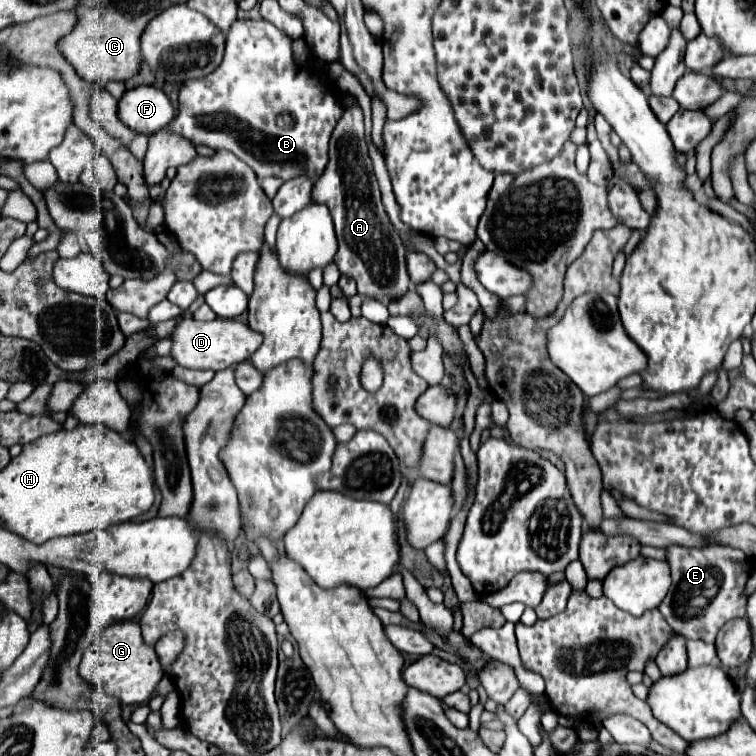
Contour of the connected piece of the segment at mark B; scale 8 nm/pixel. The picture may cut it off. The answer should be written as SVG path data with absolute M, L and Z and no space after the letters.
M237 18L231 28L229 28L229 34L227 34L227 48L225 48L225 60L223 64L203 76L203 78L195 78L195 80L187 80L183 82L181 90L179 90L179 108L177 108L177 114L173 118L173 122L169 122L167 130L169 134L179 134L183 138L187 138L193 146L209 146L213 150L229 150L233 152L239 160L243 160L247 166L251 166L251 170L257 174L257 178L269 178L269 176L275 176L275 178L281 178L283 182L291 180L291 178L297 178L297 176L303 176L307 174L313 182L317 182L321 178L321 174L325 172L325 166L329 162L329 140L331 140L331 134L337 126L337 122L341 120L345 108L339 104L337 96L335 96L337 88L329 82L323 82L319 80L311 70L299 66L293 58L293 40L279 28L275 28L271 22L267 20L253 20L253 18Z

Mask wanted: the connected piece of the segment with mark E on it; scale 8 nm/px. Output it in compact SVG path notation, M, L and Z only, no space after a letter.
M667 546L665 552L673 584L659 604L659 612L677 634L691 640L715 642L717 632L725 622L745 616L747 598L741 596L741 592L751 576L751 560L731 546Z

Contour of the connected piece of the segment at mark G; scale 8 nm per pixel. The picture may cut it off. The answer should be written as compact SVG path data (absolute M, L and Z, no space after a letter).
M139 620L117 622L109 626L101 636L97 636L83 654L79 674L89 684L99 686L99 690L103 690L105 694L119 698L121 704L147 702L153 696L159 680L163 678L163 670L159 666L155 650L143 642Z

